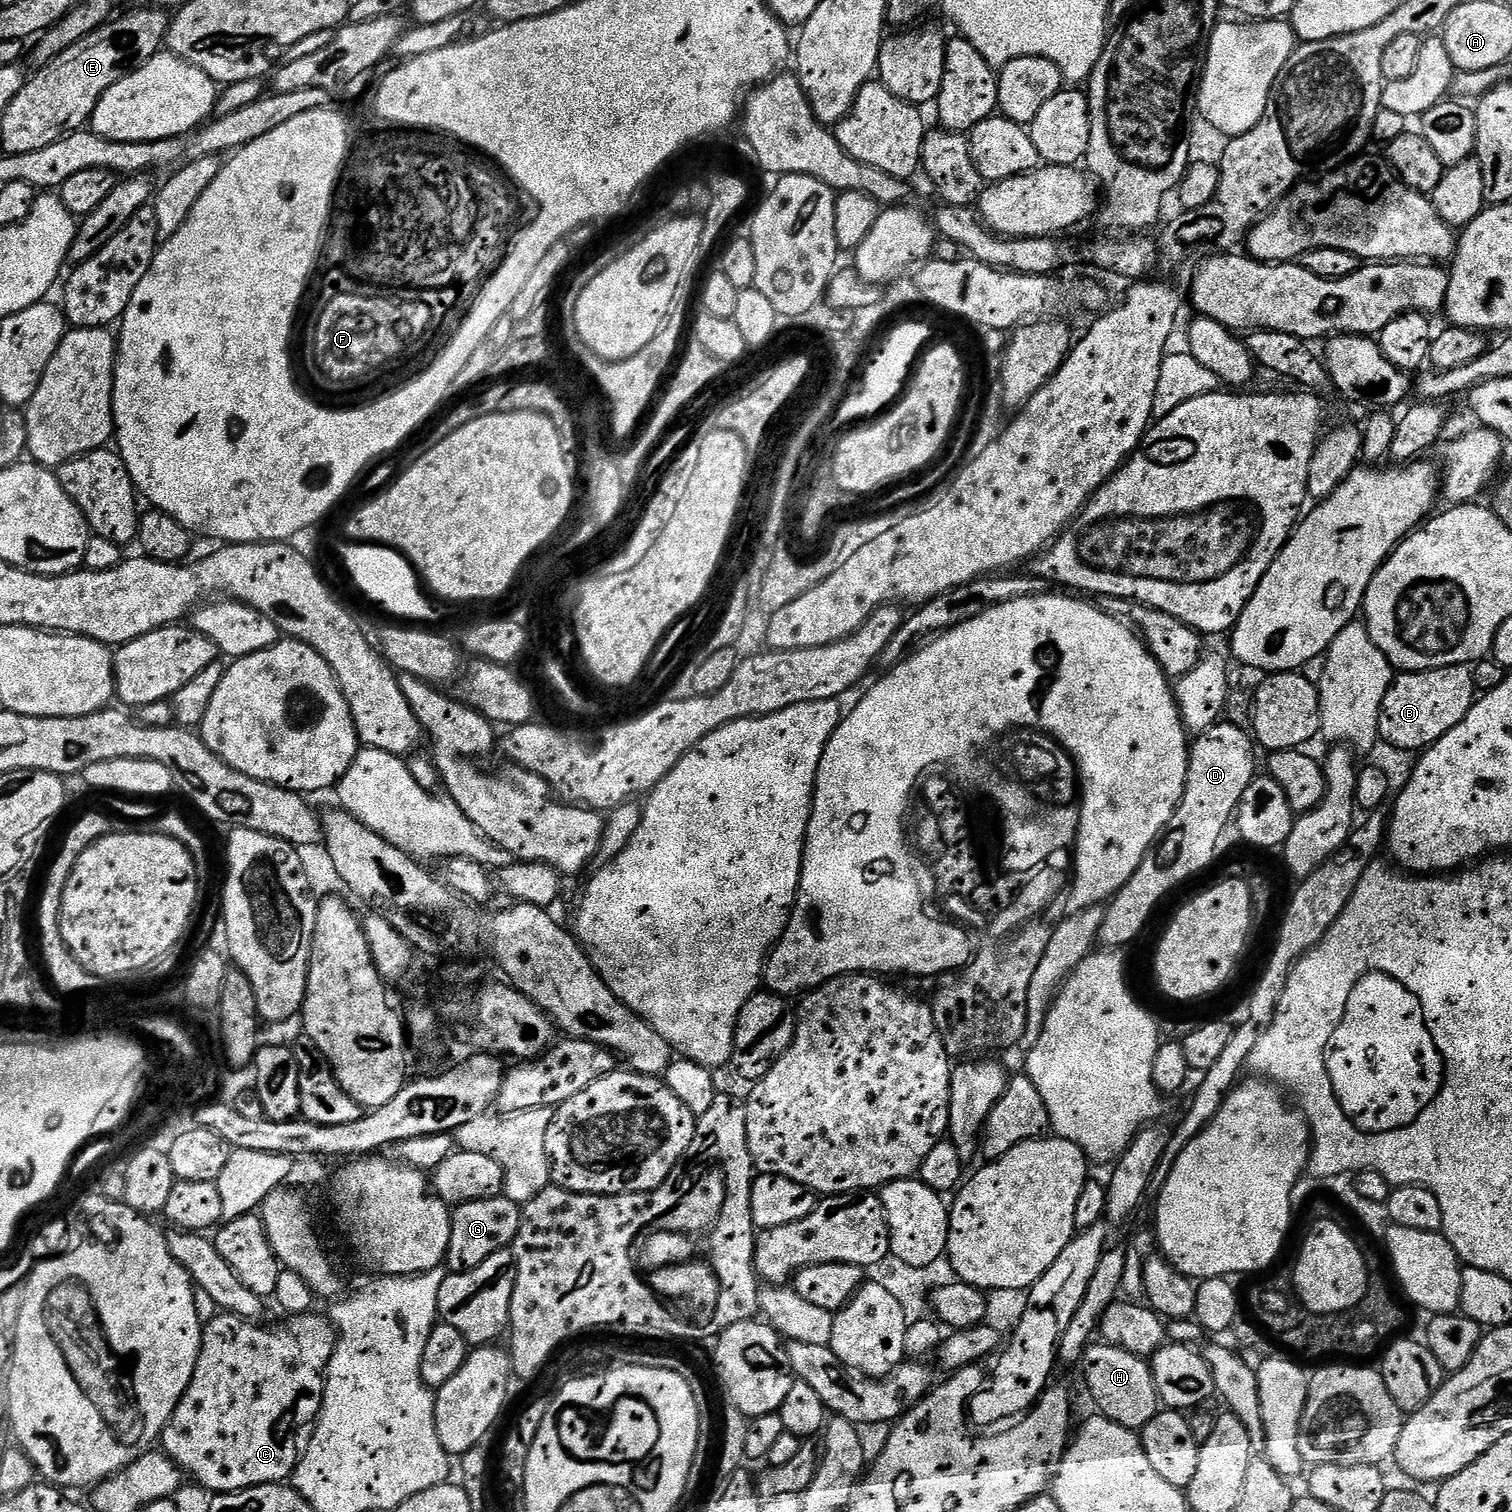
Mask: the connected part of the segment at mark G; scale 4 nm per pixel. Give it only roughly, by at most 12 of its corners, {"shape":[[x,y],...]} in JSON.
{"shape":[[501,1194],[455,1205],[449,1273],[511,1249],[521,1205]]}

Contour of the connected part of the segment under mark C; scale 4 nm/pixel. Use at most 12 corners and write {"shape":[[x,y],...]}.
{"shape":[[204,1324],[162,1451],[209,1493],[287,1481],[338,1335]]}

